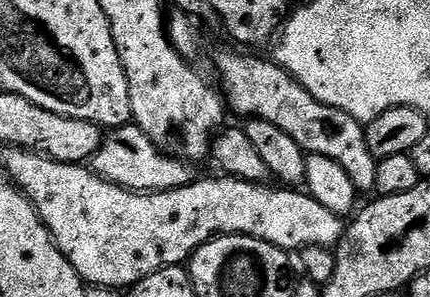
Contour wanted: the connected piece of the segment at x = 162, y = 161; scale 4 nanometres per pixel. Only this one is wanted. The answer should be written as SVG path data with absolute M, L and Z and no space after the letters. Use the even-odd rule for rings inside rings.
M134 125L116 127L104 138L93 160L93 170L106 183L123 187L127 191L146 193L149 191L172 191L188 187L197 178L196 168L192 164L163 154L163 150L141 128Z

